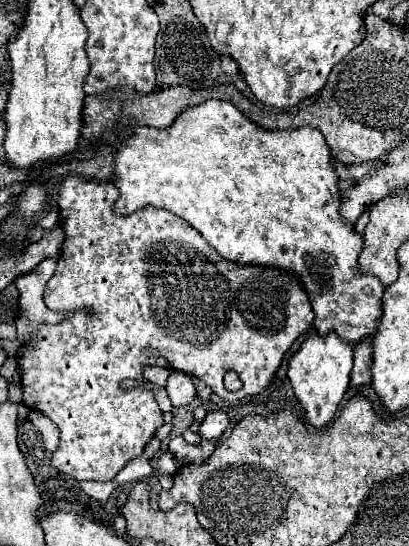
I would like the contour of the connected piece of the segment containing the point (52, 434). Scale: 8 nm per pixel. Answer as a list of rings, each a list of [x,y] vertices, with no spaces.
[[[30,410],[28,414],[28,420],[38,428],[38,432],[42,434],[42,440],[44,440],[44,446],[48,452],[56,452],[58,448],[58,426],[44,414],[40,412],[34,412]]]

